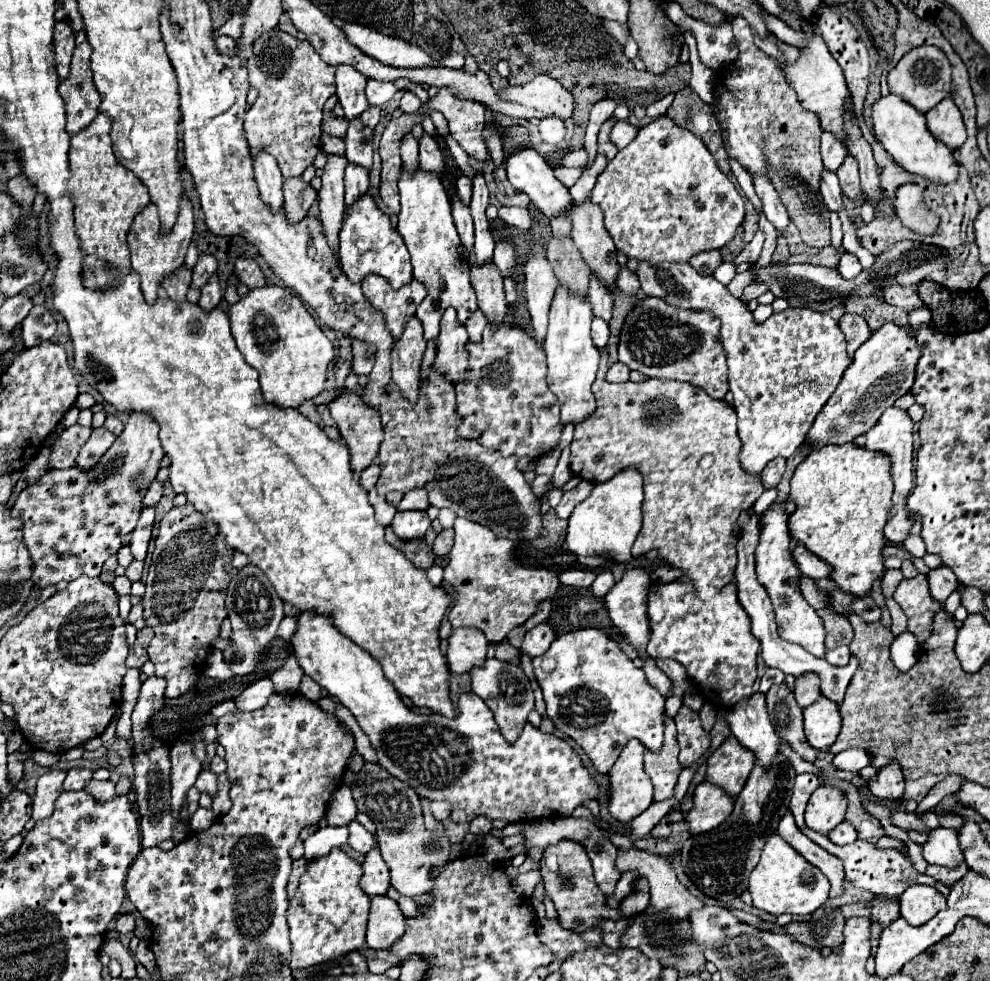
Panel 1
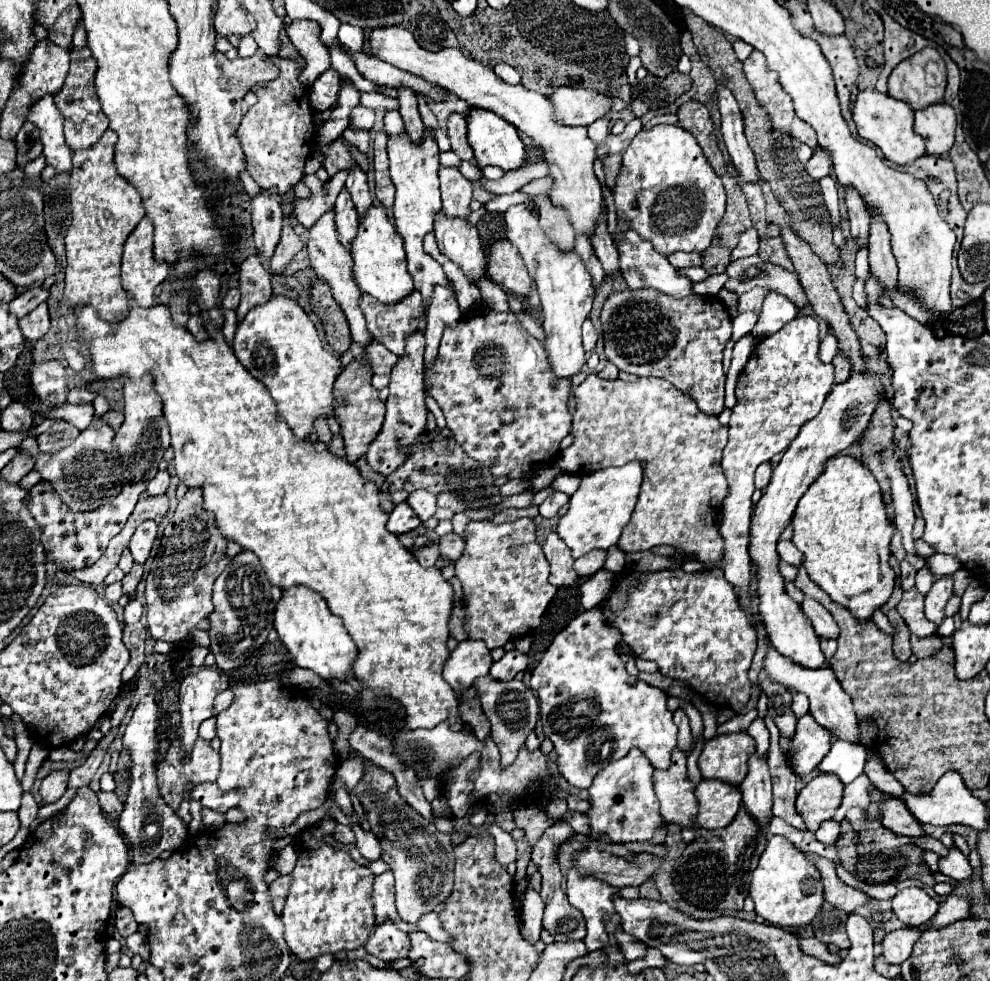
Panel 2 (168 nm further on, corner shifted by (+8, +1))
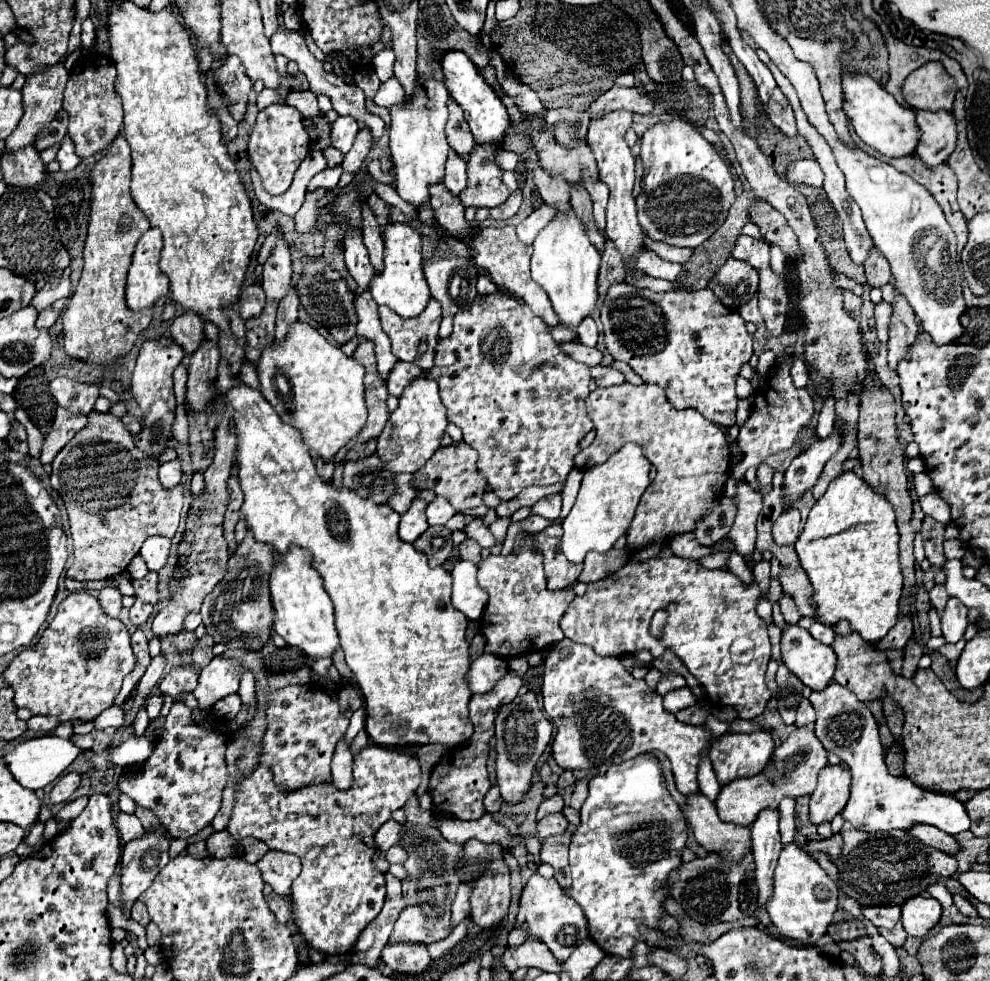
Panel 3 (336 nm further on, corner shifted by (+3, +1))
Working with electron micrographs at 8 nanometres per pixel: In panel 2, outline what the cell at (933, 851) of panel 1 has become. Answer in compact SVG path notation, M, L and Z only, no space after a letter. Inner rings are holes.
M950 848L950 854L944 860L940 860L940 872L958 882L972 878L972 866L958 848Z

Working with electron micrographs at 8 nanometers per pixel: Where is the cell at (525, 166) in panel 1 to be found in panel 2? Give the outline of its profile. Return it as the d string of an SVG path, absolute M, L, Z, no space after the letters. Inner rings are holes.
M470 108L466 122L468 122L468 142L474 150L474 156L478 158L478 168L493 165L508 172L524 166L524 144L518 136L516 128L508 120L504 120L502 116L490 112L490 110L484 110L484 108Z

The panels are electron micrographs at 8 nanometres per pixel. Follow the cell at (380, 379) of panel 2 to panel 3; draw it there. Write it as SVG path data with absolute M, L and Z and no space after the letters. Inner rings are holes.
M397 362L393 366L393 372L389 372L389 380L387 380L387 388L389 388L389 394L393 396L401 396L403 388L421 372L421 368L417 364L409 364L409 362Z

